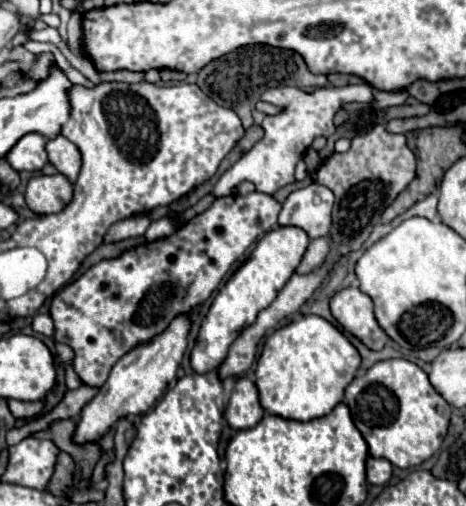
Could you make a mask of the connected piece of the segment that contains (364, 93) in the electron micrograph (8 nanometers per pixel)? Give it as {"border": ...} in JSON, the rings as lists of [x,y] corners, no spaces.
{"border":[[[356,84],[356,86],[342,86],[342,88],[330,86],[330,88],[318,88],[314,92],[306,92],[306,90],[292,88],[292,86],[278,86],[278,88],[266,90],[260,98],[282,108],[282,112],[280,116],[266,116],[262,120],[260,124],[260,128],[264,130],[262,140],[254,144],[254,148],[246,152],[230,170],[222,174],[222,178],[214,186],[216,196],[228,196],[234,186],[246,180],[254,182],[256,190],[266,192],[266,194],[274,194],[278,188],[292,184],[296,162],[310,148],[312,140],[318,136],[328,138],[336,132],[336,126],[334,126],[336,112],[349,102],[364,103],[365,100],[369,100],[369,103],[373,103],[375,101],[370,84]]]}

